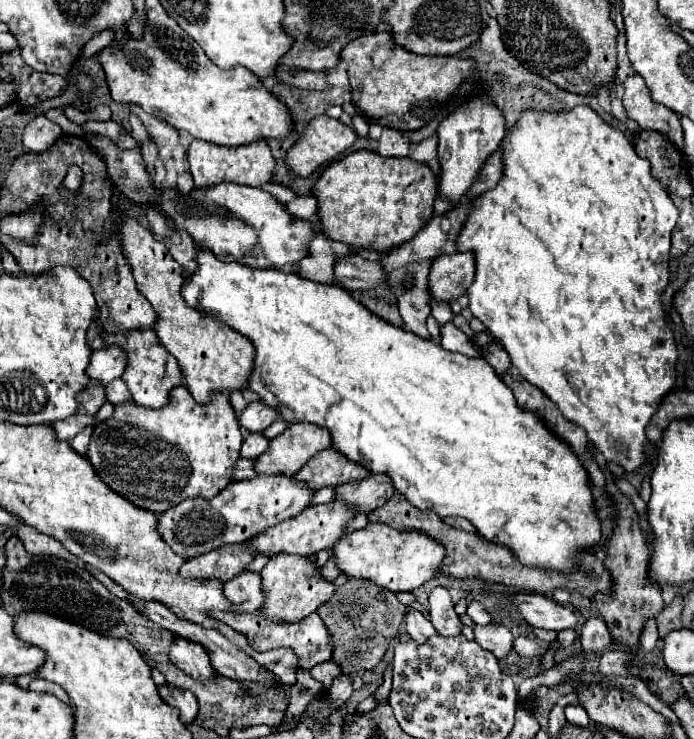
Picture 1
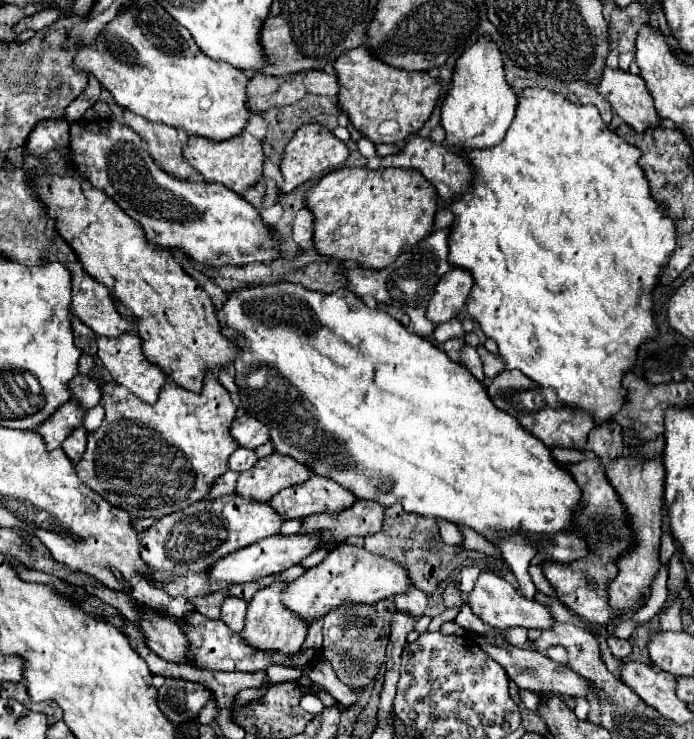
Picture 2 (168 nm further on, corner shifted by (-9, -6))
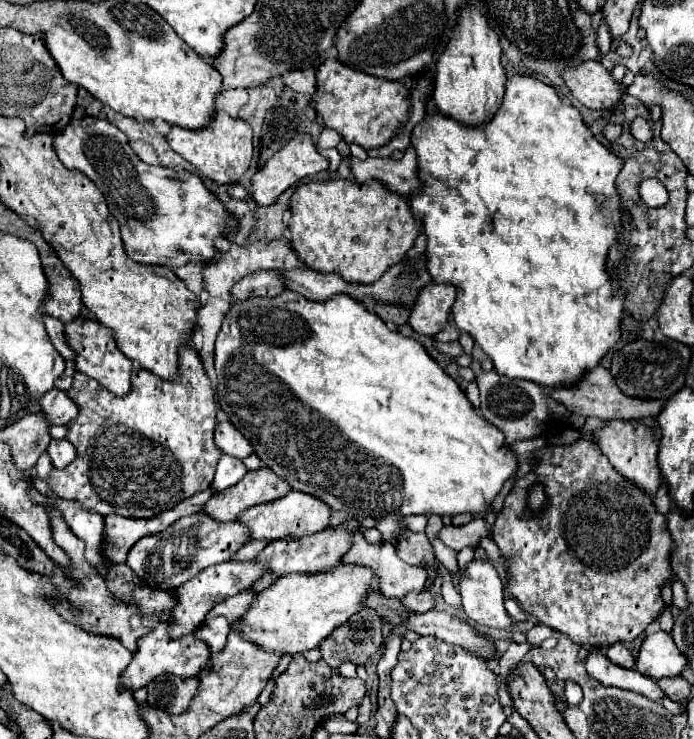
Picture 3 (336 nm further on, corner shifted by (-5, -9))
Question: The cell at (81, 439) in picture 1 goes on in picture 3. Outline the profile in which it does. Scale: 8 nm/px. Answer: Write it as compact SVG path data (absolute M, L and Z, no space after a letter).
M66 438L64 440L52 440L48 446L48 456L52 458L52 464L56 468L64 468L76 458L76 448Z

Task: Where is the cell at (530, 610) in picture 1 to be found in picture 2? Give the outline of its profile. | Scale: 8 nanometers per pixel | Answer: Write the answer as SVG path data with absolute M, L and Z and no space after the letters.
M482 571L476 579L474 589L468 593L468 605L476 617L480 617L486 625L494 629L510 629L510 627L524 627L524 629L548 629L554 619L550 617L550 611L540 605L538 601L524 599L502 575L494 571Z

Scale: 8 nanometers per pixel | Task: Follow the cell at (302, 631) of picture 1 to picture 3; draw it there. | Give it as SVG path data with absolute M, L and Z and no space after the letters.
M158 622L156 630L152 630L148 636L140 638L138 642L138 652L134 654L128 670L124 672L122 678L122 686L126 690L138 690L142 686L146 686L152 678L162 676L162 674L172 674L172 676L180 676L180 678L192 678L192 676L200 676L200 672L210 668L210 646L202 640L198 640L194 634L186 634L182 638L172 638L168 634L170 624L168 622Z

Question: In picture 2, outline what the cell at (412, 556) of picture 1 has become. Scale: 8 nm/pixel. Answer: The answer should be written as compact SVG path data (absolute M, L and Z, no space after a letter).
M344 543L344 545L334 547L322 563L318 563L316 567L308 569L304 575L288 583L282 593L282 603L294 615L304 619L306 625L310 625L318 621L320 617L326 617L330 611L334 611L346 601L372 605L380 599L404 593L410 583L412 581L408 577L408 571L400 563L378 557L362 547Z

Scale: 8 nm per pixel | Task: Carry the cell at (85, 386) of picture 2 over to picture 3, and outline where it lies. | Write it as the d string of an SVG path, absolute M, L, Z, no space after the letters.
M56 388L48 390L40 398L40 406L42 406L42 412L48 414L48 422L54 422L54 424L70 424L80 412L78 404L72 398L68 398L68 392L56 390Z

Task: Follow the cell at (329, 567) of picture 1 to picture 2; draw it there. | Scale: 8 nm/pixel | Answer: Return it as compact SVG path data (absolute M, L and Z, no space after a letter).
M323 618L312 623L308 629L307 637L302 645L302 648L320 648L322 647L323 635L322 635Z

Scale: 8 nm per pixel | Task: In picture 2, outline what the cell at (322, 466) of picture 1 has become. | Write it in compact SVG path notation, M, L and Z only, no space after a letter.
M312 475L308 481L276 493L270 499L270 505L282 519L288 521L314 513L340 513L354 501L356 497L332 479Z

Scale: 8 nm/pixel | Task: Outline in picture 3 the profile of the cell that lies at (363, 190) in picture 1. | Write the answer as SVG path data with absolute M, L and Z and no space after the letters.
M322 180L300 184L290 200L290 244L318 272L340 272L348 282L372 284L390 264L400 262L414 246L422 222L412 216L406 196L390 192L382 182Z

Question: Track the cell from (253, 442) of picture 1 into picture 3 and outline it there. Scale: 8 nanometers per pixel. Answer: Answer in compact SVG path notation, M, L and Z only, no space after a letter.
M224 454L224 456L220 458L220 462L218 462L212 488L214 488L216 492L226 490L226 488L234 486L236 482L240 482L246 472L248 472L248 470L246 470L246 466L244 466L242 460L236 460L236 458Z

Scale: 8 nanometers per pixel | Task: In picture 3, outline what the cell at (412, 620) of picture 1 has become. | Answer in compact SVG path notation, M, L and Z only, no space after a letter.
M356 532L356 538L354 538L354 544L352 548L344 554L344 560L342 562L348 562L348 564L362 564L362 566L370 566L374 572L376 572L376 584L378 584L378 590L386 596L386 598L404 598L408 592L420 592L426 588L426 570L420 568L420 566L410 566L406 564L404 560L398 558L396 554L396 548L394 546L378 546L378 544L368 544L364 540L364 536L360 532Z

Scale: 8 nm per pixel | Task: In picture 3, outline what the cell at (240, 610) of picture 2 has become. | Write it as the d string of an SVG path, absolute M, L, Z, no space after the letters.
M216 616L216 618L206 618L202 628L196 630L196 636L208 642L212 652L220 652L226 644L228 632L230 632L230 622L224 616Z

